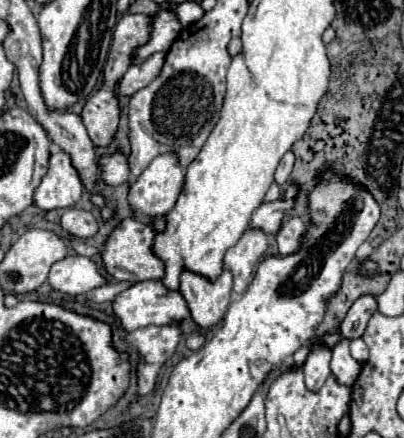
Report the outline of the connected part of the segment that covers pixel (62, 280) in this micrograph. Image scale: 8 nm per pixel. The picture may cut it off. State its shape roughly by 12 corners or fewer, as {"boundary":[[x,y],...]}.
{"boundary":[[65,256],[47,282],[77,296],[105,286],[91,258]]}

